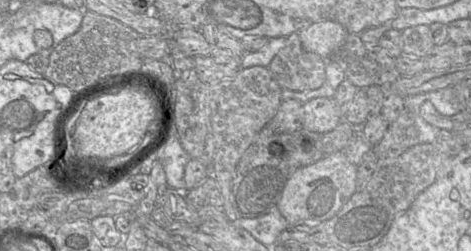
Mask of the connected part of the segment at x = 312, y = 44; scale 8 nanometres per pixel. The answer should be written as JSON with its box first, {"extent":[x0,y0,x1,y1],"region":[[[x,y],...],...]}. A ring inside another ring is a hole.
{"extent":[298,21,347,60],"region":[[[319,21],[301,29],[298,35],[304,50],[327,60],[345,40],[347,31],[337,22]]]}

